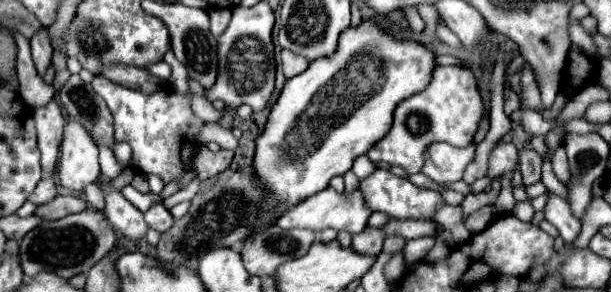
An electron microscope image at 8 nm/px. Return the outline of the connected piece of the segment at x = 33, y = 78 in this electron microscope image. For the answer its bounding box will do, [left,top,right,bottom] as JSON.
[16,36,54,108]

